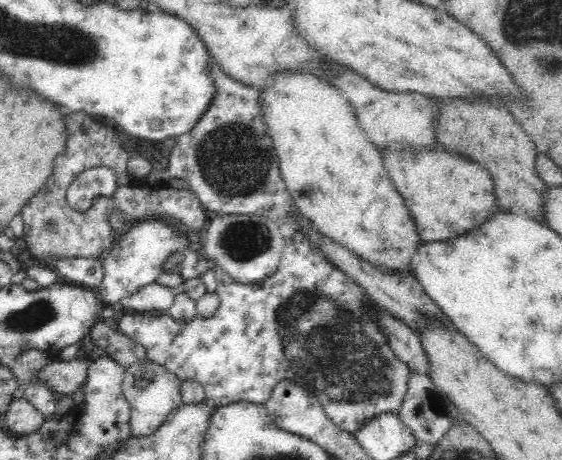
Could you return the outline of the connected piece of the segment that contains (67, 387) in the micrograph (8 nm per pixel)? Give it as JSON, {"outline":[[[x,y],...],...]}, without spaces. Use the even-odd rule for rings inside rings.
{"outline":[[[89,352],[87,355],[87,358],[81,361],[54,359],[39,373],[39,380],[49,384],[57,395],[73,394],[86,383],[86,371],[91,365],[91,355]]]}

